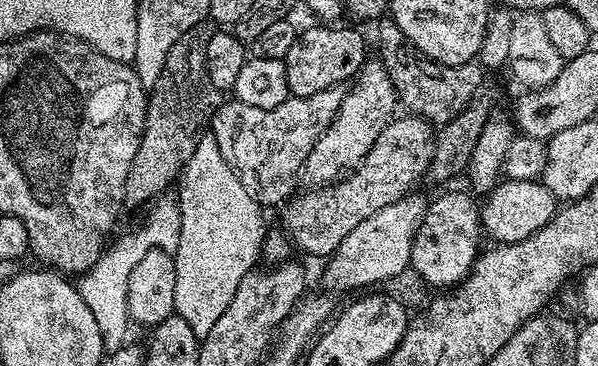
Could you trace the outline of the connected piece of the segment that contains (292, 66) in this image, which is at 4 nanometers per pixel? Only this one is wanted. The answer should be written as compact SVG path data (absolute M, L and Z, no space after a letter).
M317 25L300 32L283 60L290 96L300 97L319 93L323 89L344 84L344 79L352 80L361 66L367 62L365 39L353 27L341 25Z

